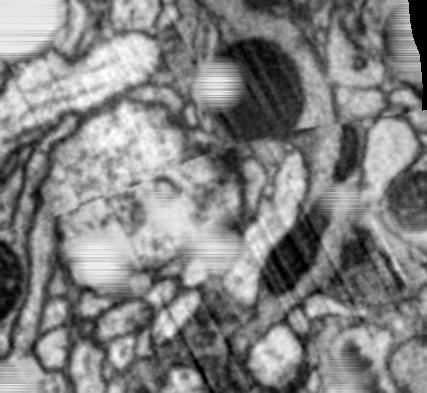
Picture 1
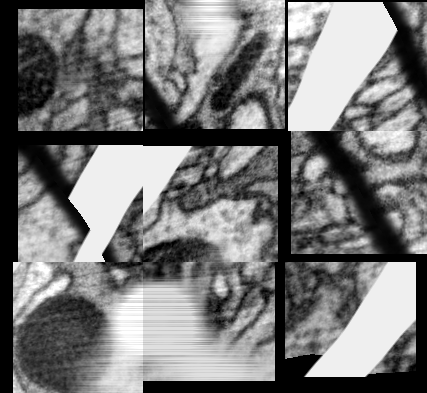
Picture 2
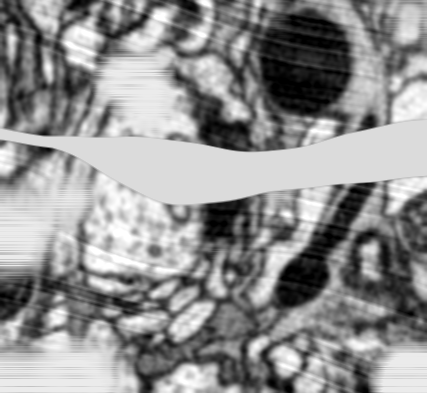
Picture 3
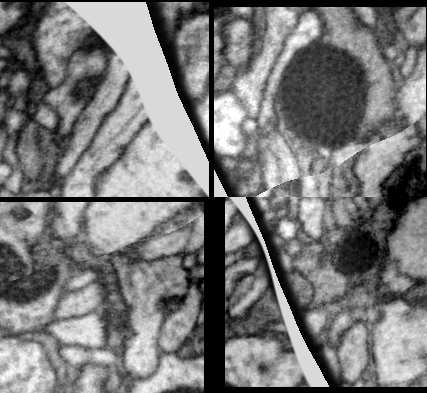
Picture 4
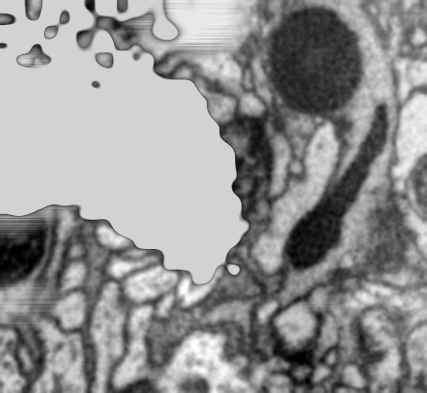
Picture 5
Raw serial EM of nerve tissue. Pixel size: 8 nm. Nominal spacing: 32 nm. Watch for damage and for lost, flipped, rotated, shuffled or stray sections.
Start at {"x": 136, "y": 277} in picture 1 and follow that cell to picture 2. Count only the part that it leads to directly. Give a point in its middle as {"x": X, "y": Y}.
{"x": 381, "y": 90}

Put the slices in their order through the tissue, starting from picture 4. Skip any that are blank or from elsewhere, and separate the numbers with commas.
4, 2, 3, 5, 1

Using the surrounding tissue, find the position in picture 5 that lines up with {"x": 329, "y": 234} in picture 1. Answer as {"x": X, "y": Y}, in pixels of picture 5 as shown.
{"x": 355, "y": 210}

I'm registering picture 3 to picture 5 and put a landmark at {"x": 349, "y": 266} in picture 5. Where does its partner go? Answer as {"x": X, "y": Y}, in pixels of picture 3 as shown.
{"x": 338, "y": 306}

